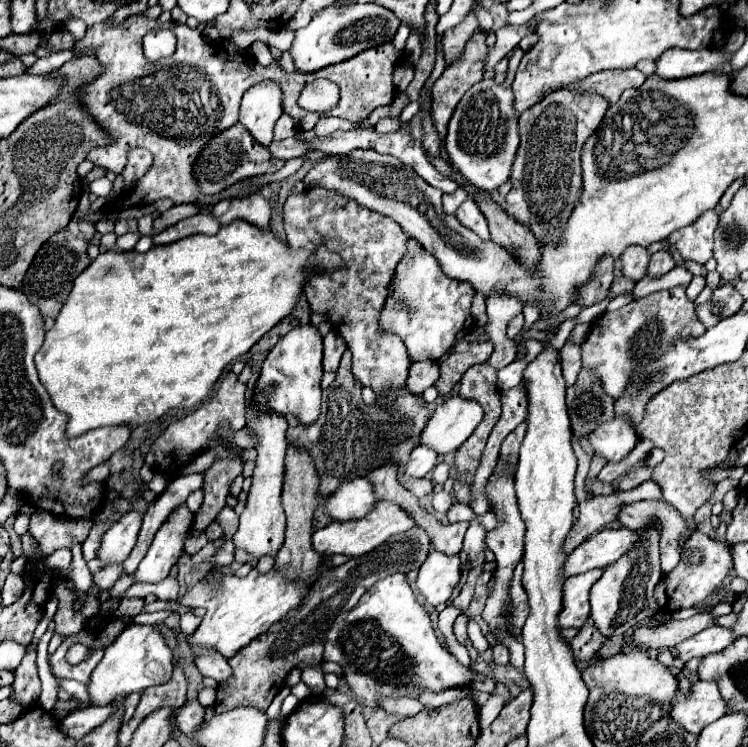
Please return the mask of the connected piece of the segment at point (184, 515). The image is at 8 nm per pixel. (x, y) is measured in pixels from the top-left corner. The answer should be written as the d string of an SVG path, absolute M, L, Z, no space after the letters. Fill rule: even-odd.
M182 504L176 512L172 512L168 516L168 520L160 526L160 530L156 532L152 546L148 550L148 554L144 556L144 560L140 562L140 566L134 572L134 582L148 582L148 584L156 584L160 580L164 580L170 574L170 568L176 564L176 560L180 558L182 550L184 550L184 540L188 538L188 532L192 528L192 512Z

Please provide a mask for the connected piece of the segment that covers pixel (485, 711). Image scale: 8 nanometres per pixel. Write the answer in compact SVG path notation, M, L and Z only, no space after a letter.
M490 694L490 698L488 698L488 702L484 704L484 708L480 710L480 726L484 728L484 726L488 726L496 716L498 716L498 712L496 712L496 704L500 704L500 708L504 706L504 698L500 696L500 694Z

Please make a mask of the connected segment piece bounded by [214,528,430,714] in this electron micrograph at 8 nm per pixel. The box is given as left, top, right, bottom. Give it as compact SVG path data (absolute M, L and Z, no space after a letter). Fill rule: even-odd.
M412 528L402 532L400 536L392 536L388 544L382 544L374 552L368 552L360 558L350 558L346 564L332 568L328 576L320 576L316 580L316 588L312 588L312 596L308 596L308 604L304 608L296 608L296 612L288 612L280 624L274 624L266 636L258 636L240 650L234 658L230 658L230 666L234 670L232 678L218 688L218 698L214 704L214 712L220 714L224 710L232 710L236 706L254 706L266 712L274 696L282 690L284 678L292 668L300 668L304 664L316 666L322 662L324 652L324 636L332 626L332 620L342 610L352 610L362 592L366 592L380 578L394 572L410 572L418 570L430 550L430 540L422 528Z

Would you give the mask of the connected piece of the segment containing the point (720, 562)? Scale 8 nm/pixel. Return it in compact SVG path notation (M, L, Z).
M692 534L692 538L688 540L688 548L700 550L702 562L698 566L688 566L688 564L680 562L670 574L666 574L662 578L664 592L666 592L666 610L670 610L670 612L680 610L680 608L692 608L694 604L700 604L704 598L708 598L712 592L716 592L720 588L722 580L726 578L726 574L732 568L732 550L724 542L718 542L704 534Z

